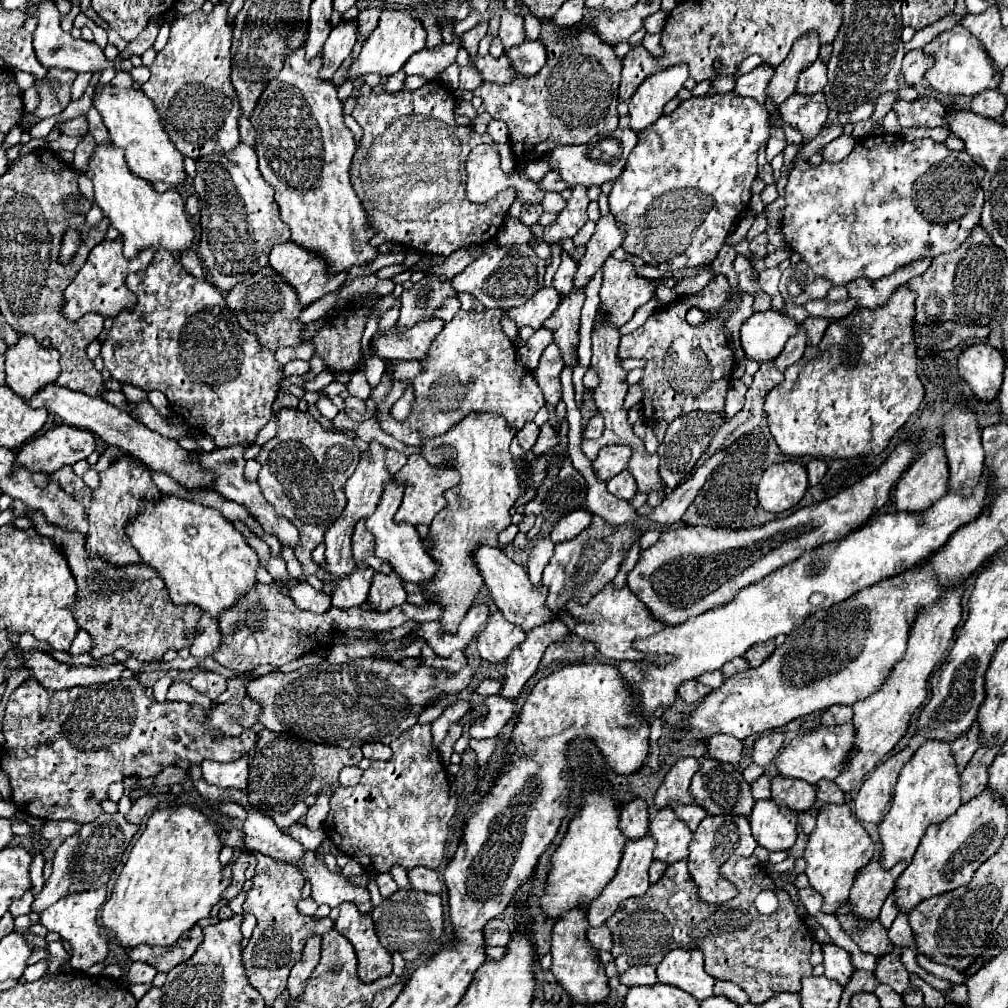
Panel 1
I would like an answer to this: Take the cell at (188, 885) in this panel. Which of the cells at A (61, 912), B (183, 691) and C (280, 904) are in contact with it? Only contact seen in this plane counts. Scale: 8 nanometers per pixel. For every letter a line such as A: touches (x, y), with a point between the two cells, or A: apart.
A: touches (103, 903)
B: apart
C: apart

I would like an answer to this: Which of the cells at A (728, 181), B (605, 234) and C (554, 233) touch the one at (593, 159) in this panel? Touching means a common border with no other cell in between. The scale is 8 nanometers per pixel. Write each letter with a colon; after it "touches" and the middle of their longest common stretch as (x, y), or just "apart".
A: touches (628, 158)
B: apart
C: touches (581, 184)

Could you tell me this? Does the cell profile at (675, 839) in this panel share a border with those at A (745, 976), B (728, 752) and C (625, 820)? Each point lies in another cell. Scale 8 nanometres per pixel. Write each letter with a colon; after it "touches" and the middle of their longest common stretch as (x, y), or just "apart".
A: touches (676, 861)
B: apart
C: touches (649, 822)

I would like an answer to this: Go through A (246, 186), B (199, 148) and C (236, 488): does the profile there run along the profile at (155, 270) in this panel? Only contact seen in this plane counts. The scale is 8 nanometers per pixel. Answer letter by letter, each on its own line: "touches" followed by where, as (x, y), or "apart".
A: touches (216, 286)
B: apart
C: touches (227, 447)

